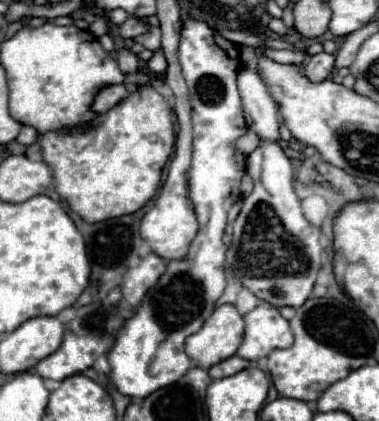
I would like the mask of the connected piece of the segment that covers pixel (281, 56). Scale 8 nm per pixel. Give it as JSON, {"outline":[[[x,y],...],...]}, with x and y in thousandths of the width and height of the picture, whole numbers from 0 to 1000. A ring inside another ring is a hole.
{"outline":[[[712,112],[699,114],[699,131],[710,133],[726,147],[744,152],[784,152],[792,154],[802,138],[805,128],[794,124],[778,124],[768,119],[726,119]]]}

